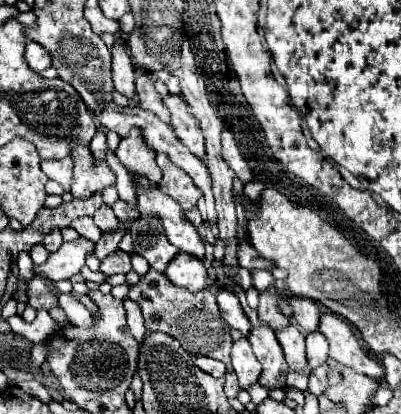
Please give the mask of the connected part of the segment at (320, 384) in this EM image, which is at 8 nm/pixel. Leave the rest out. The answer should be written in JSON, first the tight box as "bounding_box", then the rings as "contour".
{"bounding_box":[308,365,328,397],"contour":[[[322,365],[322,367],[318,367],[318,369],[312,371],[310,383],[308,383],[308,391],[312,395],[320,397],[326,387],[328,387],[328,365]]]}

